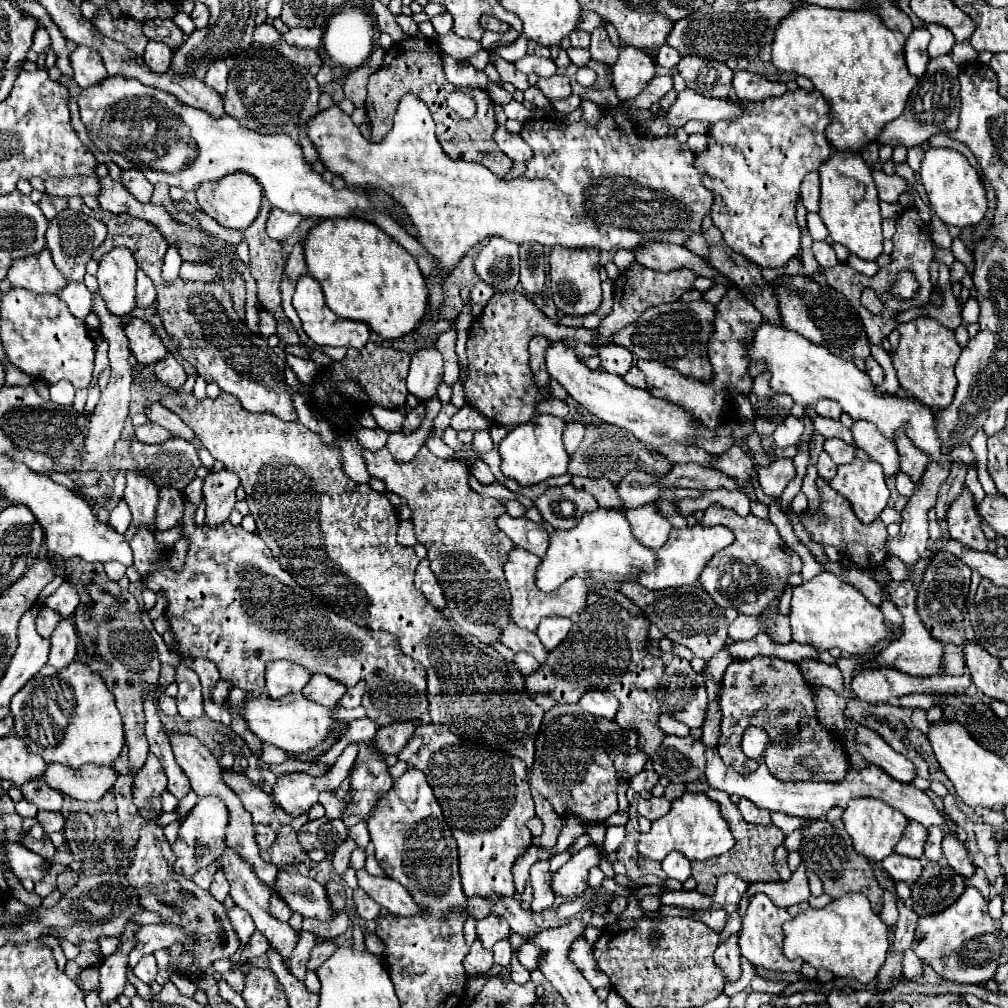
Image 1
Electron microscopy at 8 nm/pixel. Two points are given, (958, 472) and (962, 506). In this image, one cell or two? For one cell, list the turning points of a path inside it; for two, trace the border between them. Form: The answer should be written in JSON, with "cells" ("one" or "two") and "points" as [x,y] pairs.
{"cells":"two","points":[[950,538],[945,523],[945,515],[953,501],[961,494],[964,484]]}

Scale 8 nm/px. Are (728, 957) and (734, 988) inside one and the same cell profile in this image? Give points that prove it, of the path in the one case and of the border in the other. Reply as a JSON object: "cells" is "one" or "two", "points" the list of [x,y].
{"cells":"two","points":[[726,984],[735,983],[741,978],[742,968],[740,956]]}

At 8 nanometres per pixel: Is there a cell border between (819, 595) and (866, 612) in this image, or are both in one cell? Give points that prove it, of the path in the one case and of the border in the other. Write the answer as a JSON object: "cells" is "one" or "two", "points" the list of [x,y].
{"cells":"one","points":[[841,615]]}

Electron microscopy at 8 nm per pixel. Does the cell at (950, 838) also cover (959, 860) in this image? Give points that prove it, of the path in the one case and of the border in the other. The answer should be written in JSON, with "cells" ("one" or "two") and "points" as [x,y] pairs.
{"cells":"one","points":[[958,849]]}

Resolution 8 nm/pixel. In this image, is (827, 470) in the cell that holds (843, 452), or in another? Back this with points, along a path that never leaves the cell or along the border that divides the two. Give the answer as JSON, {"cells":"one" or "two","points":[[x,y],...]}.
{"cells":"two","points":[[824,450],[831,456],[831,459],[833,459],[833,461],[838,466]]}

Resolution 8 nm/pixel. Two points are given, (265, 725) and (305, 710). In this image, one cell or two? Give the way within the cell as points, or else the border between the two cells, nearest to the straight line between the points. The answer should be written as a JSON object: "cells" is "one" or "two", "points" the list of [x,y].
{"cells":"one","points":[[266,726]]}

